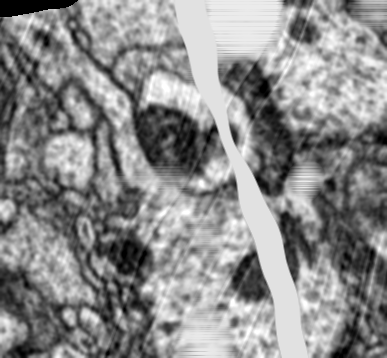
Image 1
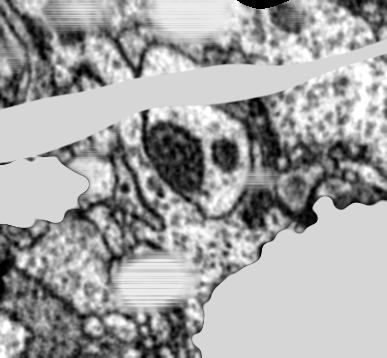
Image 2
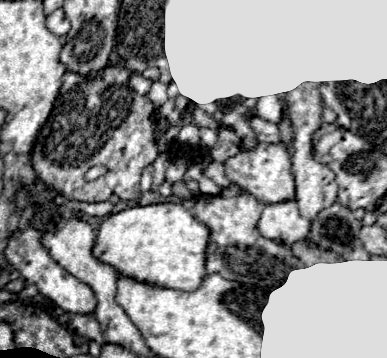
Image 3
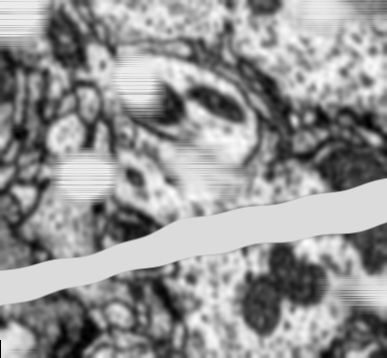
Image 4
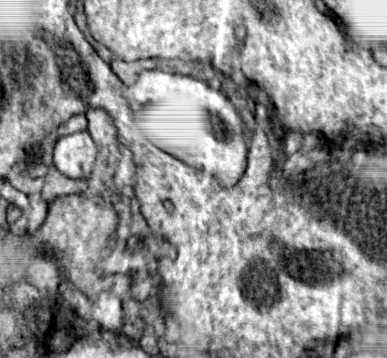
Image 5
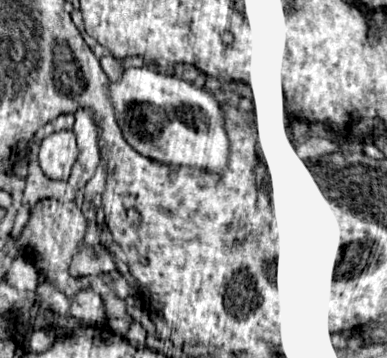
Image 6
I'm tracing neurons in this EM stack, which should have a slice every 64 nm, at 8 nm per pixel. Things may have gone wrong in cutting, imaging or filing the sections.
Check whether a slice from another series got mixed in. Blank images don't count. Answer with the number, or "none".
3

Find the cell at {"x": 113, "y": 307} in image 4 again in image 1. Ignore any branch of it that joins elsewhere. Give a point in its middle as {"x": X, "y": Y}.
{"x": 94, "y": 323}

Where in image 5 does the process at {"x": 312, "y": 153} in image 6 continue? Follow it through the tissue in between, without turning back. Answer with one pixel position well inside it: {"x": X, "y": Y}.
{"x": 300, "y": 162}

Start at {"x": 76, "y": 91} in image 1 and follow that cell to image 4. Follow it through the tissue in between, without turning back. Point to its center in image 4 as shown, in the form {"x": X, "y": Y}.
{"x": 88, "y": 103}

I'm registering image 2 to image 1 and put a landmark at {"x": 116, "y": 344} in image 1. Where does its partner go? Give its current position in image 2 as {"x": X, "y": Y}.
{"x": 152, "y": 346}

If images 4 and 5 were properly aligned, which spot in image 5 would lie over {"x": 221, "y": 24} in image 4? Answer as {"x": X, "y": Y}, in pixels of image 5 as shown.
{"x": 233, "y": 37}

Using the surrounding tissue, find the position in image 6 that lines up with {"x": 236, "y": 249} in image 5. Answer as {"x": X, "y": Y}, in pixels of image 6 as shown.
{"x": 219, "y": 254}

